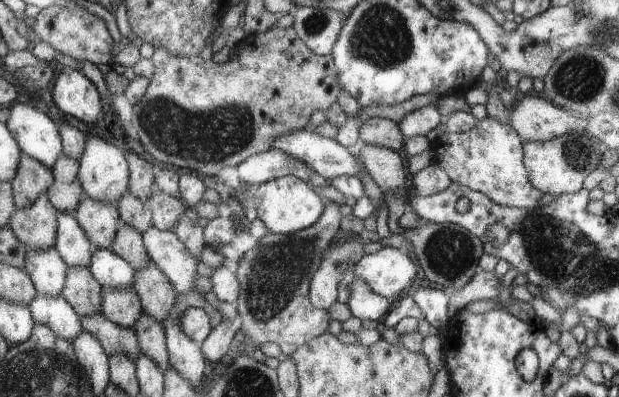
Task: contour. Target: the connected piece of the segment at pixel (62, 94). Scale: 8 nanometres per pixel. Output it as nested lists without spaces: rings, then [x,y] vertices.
[[[64,66],[58,79],[54,81],[52,97],[60,111],[88,125],[96,123],[96,119],[104,111],[96,85],[80,71],[69,66]]]

